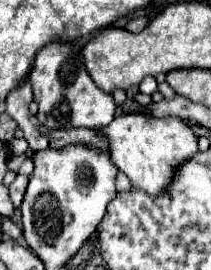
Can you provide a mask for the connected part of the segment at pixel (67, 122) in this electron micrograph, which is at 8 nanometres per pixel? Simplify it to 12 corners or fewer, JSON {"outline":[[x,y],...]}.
{"outline":[[52,41],[30,71],[46,129],[98,129],[114,97],[76,43]]}

